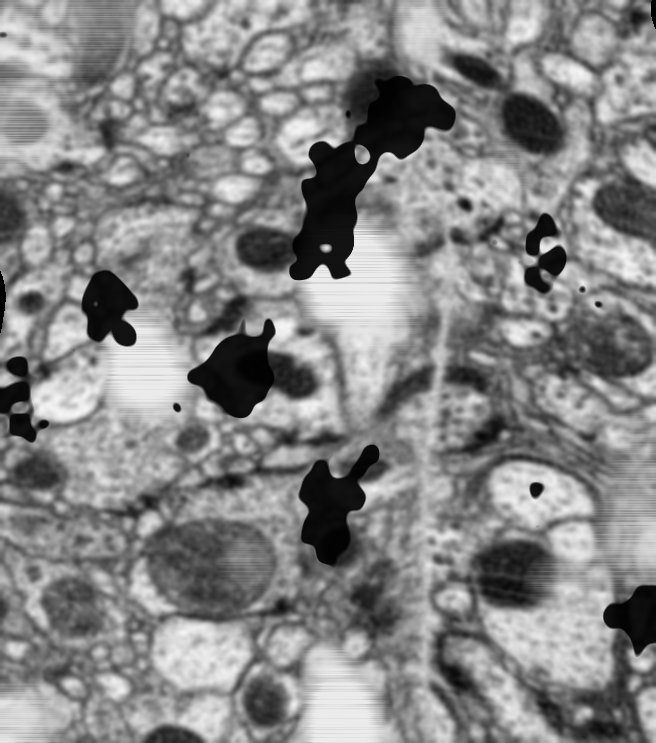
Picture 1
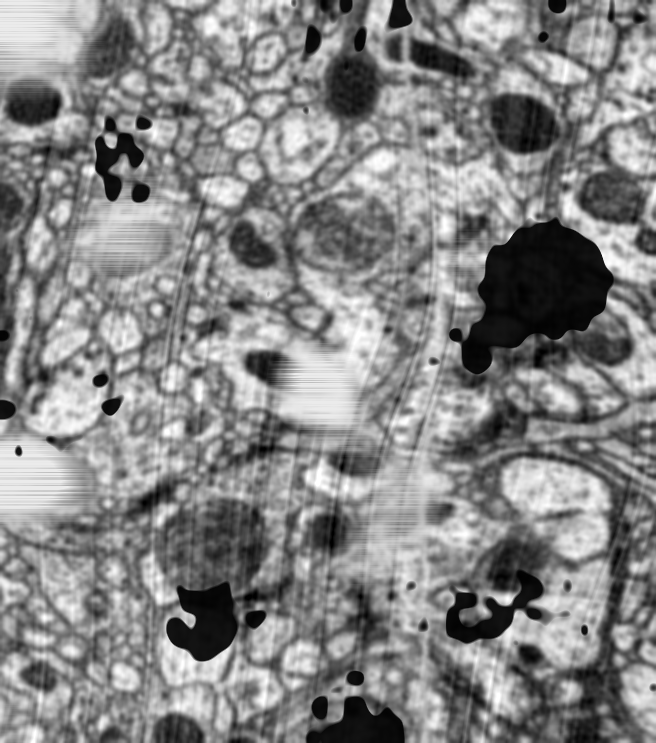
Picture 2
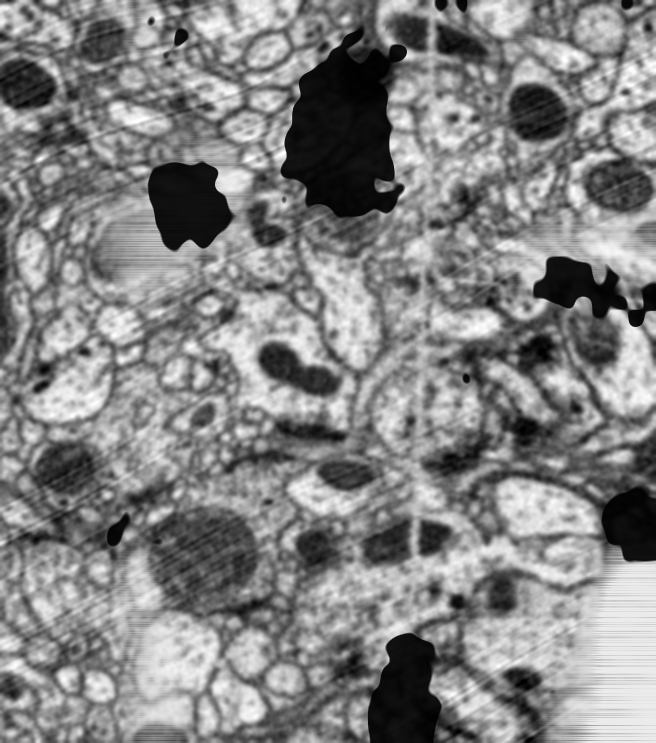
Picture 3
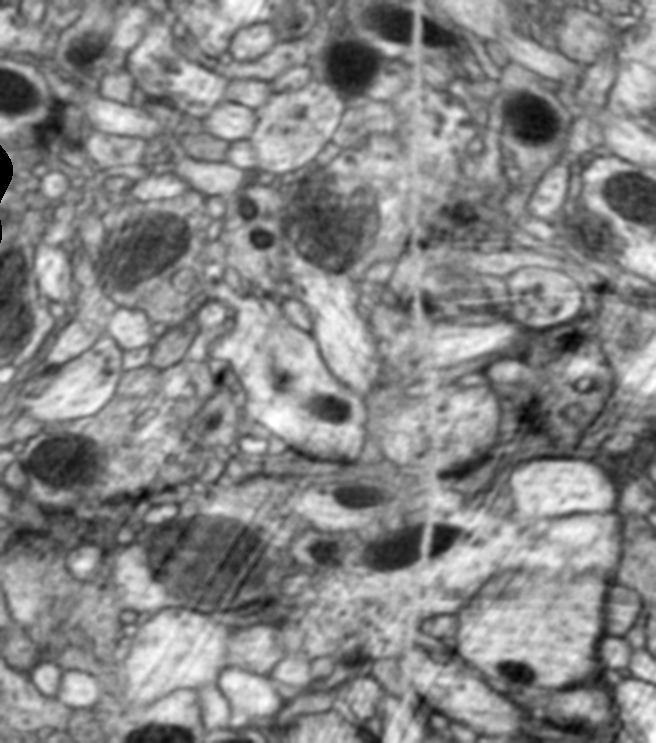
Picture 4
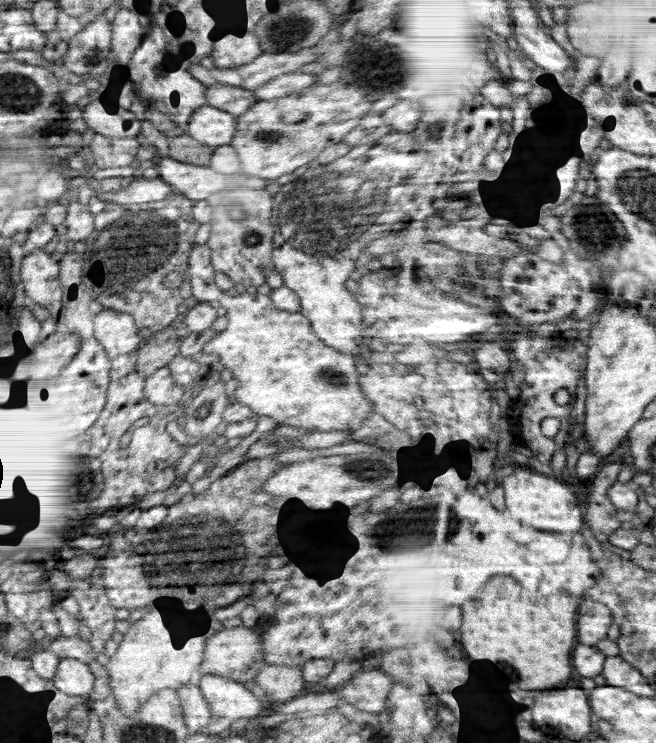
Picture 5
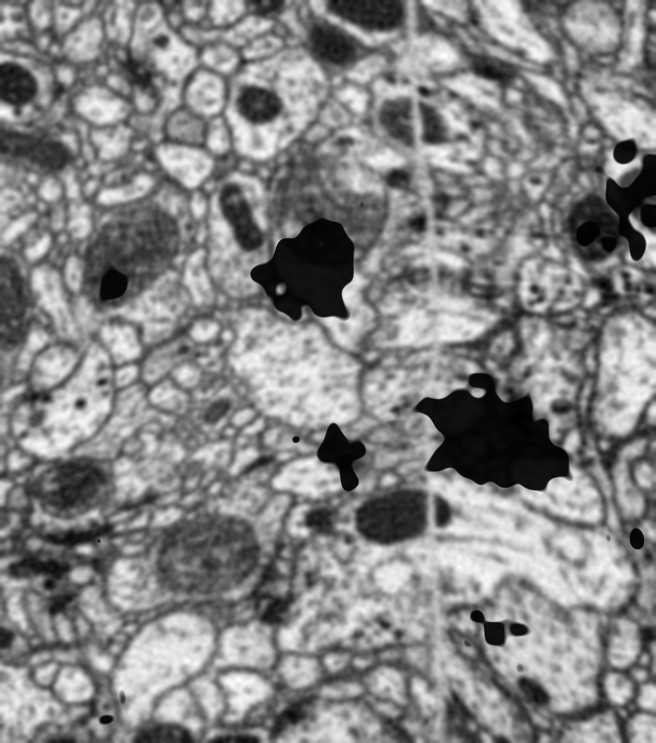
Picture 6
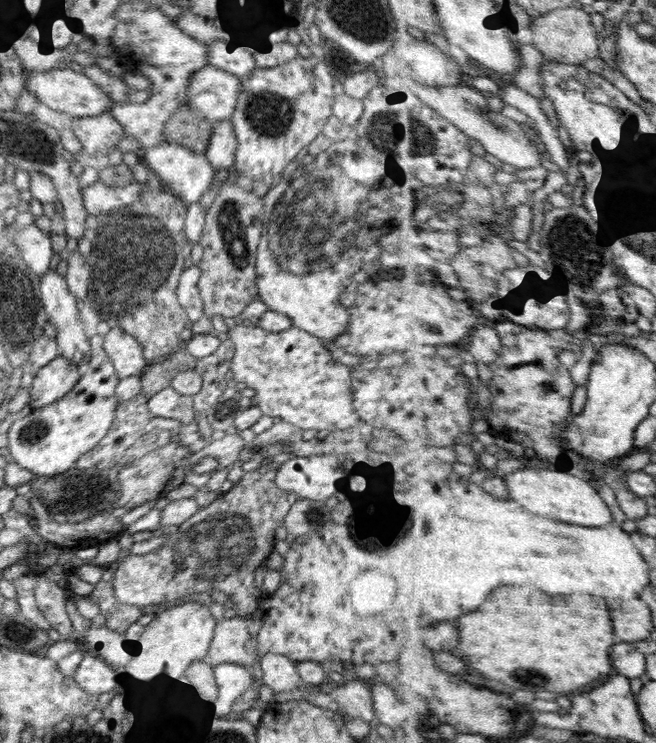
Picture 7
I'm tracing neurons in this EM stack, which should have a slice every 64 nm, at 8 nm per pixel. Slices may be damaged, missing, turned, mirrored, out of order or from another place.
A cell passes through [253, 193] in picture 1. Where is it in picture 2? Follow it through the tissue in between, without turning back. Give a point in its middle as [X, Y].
[219, 191]

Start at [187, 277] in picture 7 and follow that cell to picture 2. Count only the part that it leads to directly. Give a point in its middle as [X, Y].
[273, 362]

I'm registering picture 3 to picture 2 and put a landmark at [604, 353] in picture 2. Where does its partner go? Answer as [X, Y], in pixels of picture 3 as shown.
[597, 360]

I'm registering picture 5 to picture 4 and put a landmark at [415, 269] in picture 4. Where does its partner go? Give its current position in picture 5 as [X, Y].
[412, 243]

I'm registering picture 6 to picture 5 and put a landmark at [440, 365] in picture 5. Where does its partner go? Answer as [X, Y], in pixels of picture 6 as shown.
[449, 361]

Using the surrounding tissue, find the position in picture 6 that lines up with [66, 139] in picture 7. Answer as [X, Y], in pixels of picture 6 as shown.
[82, 148]

